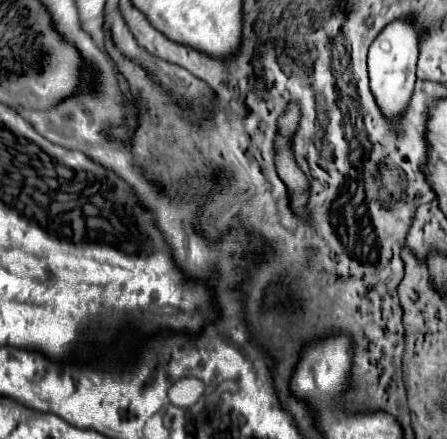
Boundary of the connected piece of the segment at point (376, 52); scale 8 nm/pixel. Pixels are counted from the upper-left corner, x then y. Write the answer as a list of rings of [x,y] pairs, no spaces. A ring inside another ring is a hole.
[[[397,20],[391,22],[369,48],[369,86],[381,114],[387,118],[391,126],[395,124],[399,126],[399,120],[403,120],[413,96],[417,44],[419,44],[419,34],[415,32],[415,28],[403,20]]]

